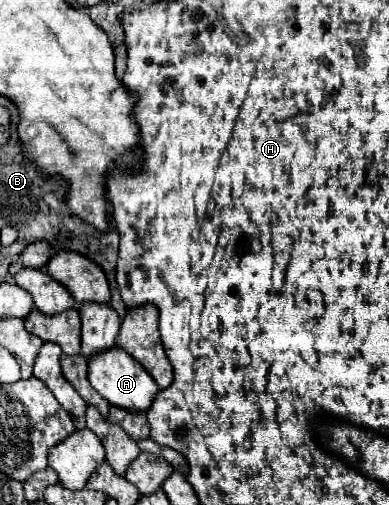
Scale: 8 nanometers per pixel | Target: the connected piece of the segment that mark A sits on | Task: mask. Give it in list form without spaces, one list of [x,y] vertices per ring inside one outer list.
[[[112,346],[112,350],[104,350],[104,354],[96,354],[96,358],[88,358],[88,380],[94,386],[94,390],[98,390],[110,404],[132,412],[138,410],[146,412],[160,390],[156,382],[146,374],[146,370],[120,346]]]

